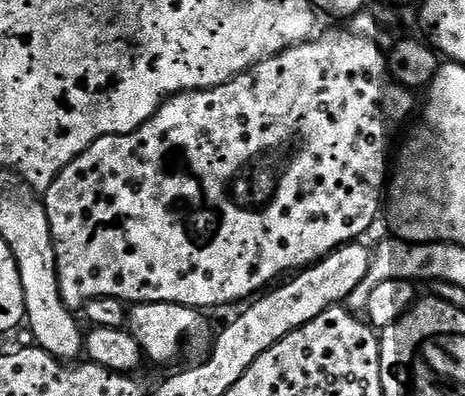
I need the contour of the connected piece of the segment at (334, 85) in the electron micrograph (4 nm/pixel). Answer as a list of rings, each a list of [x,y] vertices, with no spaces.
[[[348,28],[336,30],[333,34],[322,34],[291,46],[272,58],[263,58],[244,74],[212,90],[185,90],[173,94],[137,130],[131,130],[128,134],[107,134],[94,140],[73,162],[60,170],[60,175],[52,181],[50,188],[43,191],[42,201],[50,220],[50,232],[56,249],[60,299],[69,310],[79,311],[91,298],[117,298],[125,304],[165,302],[197,308],[222,306],[226,302],[243,303],[283,279],[289,272],[311,266],[313,262],[325,258],[330,251],[365,237],[363,234],[371,228],[376,213],[382,210],[386,174],[380,169],[387,158],[389,161],[393,149],[392,133],[396,126],[407,120],[414,94],[407,86],[392,81],[385,51],[375,46],[370,39]]]

